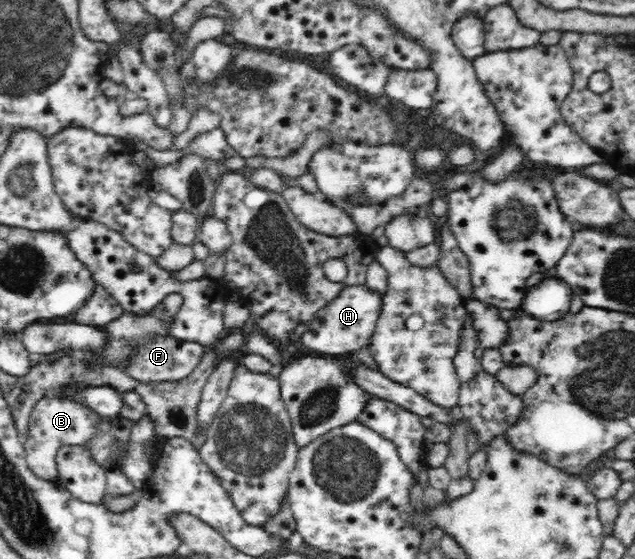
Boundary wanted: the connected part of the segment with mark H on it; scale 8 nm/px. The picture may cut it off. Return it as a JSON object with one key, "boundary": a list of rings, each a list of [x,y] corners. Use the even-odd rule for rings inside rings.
{"boundary":[[[366,285],[346,287],[338,297],[332,298],[313,315],[300,337],[300,343],[308,349],[314,349],[314,352],[333,356],[357,352],[363,345],[370,343],[382,307],[382,295],[369,291]]]}

